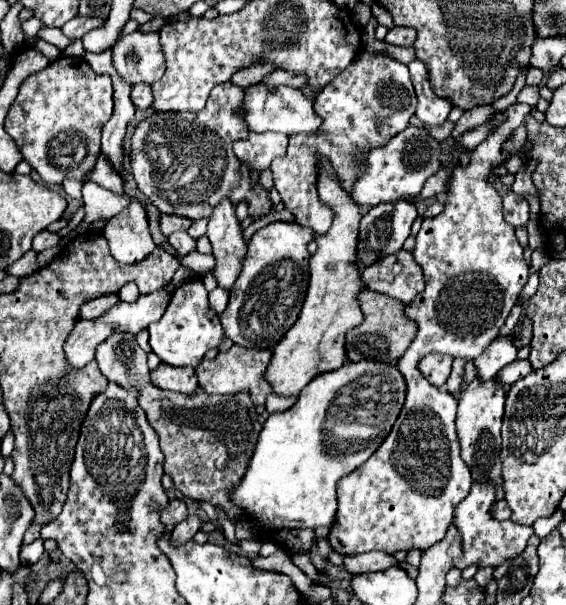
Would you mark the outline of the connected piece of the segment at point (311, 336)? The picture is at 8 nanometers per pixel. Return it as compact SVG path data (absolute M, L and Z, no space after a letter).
M318 156L318 196L334 212L334 220L326 236L316 236L316 254L310 258L310 284L306 300L296 324L282 336L280 344L272 350L274 356L266 370L266 380L280 396L298 396L316 374L332 372L348 364L346 334L362 324L362 312L358 294L364 290L360 270L356 270L356 240L362 220L360 206L352 200L352 194L338 184L338 176L330 168L330 160Z

